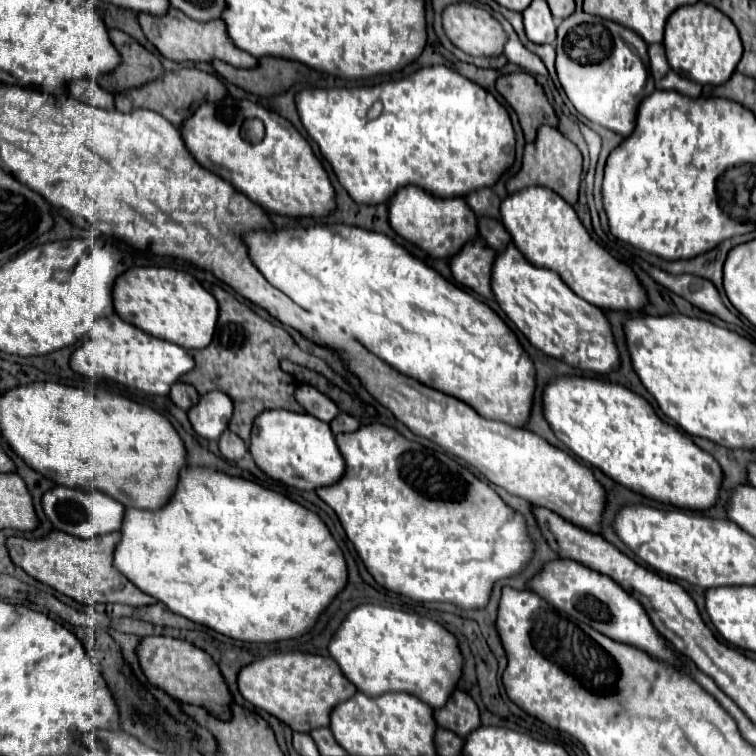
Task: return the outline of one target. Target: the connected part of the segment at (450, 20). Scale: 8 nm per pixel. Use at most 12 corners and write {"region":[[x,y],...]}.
{"region":[[448,6],[442,24],[470,56],[502,56],[508,34],[486,10]]}

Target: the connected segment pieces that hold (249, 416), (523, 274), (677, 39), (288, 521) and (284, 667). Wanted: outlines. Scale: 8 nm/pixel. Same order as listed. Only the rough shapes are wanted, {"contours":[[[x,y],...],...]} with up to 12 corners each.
{"contours":[[[214,286],[214,340],[188,352],[200,394],[234,402],[248,442],[262,410],[302,412],[280,360],[322,362]],[[514,244],[492,292],[544,354],[594,374],[620,368],[606,312]],[[706,2],[674,10],[672,70],[724,84],[742,58],[738,28]],[[188,466],[114,566],[242,642],[306,634],[348,566],[316,512]],[[272,654],[238,688],[294,732],[358,692],[332,658]]]}

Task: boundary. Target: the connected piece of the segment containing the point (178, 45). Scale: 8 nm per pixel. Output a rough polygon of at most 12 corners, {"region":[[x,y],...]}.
{"region":[[170,8],[138,14],[146,38],[172,62],[224,60],[254,68],[222,20]]}

